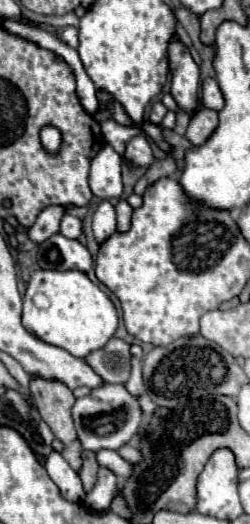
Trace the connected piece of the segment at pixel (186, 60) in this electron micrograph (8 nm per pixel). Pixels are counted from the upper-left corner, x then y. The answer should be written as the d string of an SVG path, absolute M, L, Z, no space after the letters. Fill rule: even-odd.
M175 37L169 45L169 63L171 63L171 95L177 101L179 109L187 113L195 113L199 103L199 67L191 59L187 47Z

